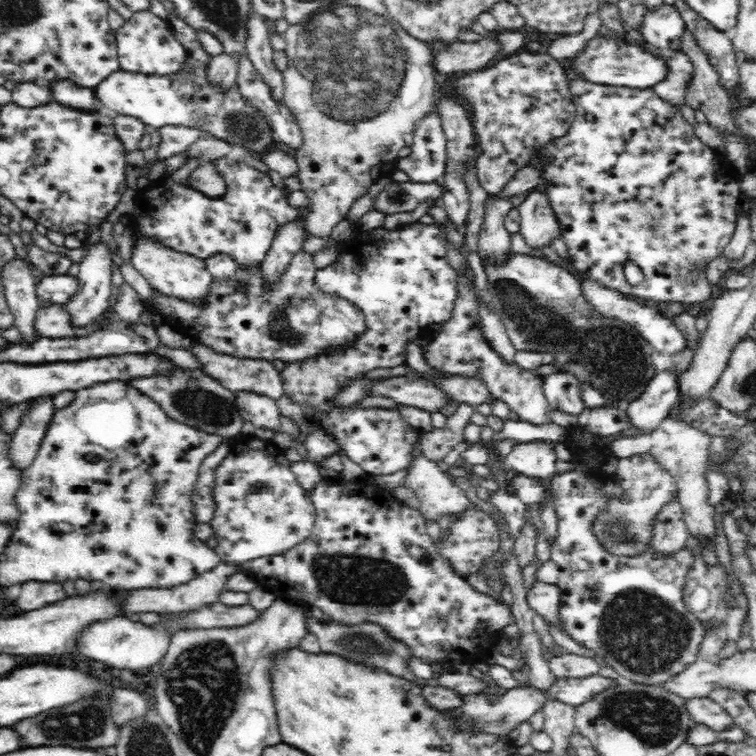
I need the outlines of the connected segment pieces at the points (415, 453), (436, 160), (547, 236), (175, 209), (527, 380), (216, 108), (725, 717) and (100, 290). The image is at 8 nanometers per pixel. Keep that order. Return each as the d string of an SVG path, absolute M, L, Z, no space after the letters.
M420 440L414 442L411 450L411 459L405 468L406 474L403 476L402 484L414 488L416 497L420 499L417 508L425 520L440 520L444 516L452 516L452 514L463 514L466 510L474 508L474 504L466 497L466 491L452 483L452 478L444 474L442 470L436 466L436 462L428 459L422 453Z
M438 112L430 113L416 124L413 143L410 146L412 152L410 152L408 158L398 159L396 163L397 170L405 172L412 182L440 182L446 170L447 145L448 141L442 128L442 118L440 118L440 114L438 114Z
M532 188L525 194L523 202L516 205L513 221L532 250L548 245L548 242L562 238L562 228L556 212L550 205L547 190Z
M188 157L186 163L178 170L174 170L161 180L151 183L149 187L137 191L136 196L134 196L133 214L130 215L132 225L136 227L136 232L158 239L160 243L166 243L176 250L196 255L202 260L214 254L224 253L230 256L238 266L248 263L260 265L272 238L274 238L276 228L284 222L302 219L300 209L288 204L288 196L284 194L284 190L275 186L266 174L251 168L238 157L216 158L212 162L212 165L225 179L227 190L224 195L210 197L200 193L192 188L189 178L191 173L202 165L202 162L203 160L200 158Z
M458 274L459 300L454 307L452 318L441 326L441 331L426 344L423 357L428 366L434 370L448 374L462 374L478 377L486 383L493 397L498 397L510 405L510 410L516 412L519 420L532 424L552 424L552 405L548 402L543 391L543 379L536 370L524 370L516 363L508 364L500 355L492 350L480 330L478 330L477 316L475 316L474 295L465 282L465 278Z
M206 64L188 74L176 72L164 76L118 69L100 79L92 89L93 97L102 102L104 108L115 110L119 115L134 116L154 128L174 123L198 127L210 136L241 146L256 158L276 146L268 123L253 106L245 104L235 84L226 90L226 94L211 87L207 81Z
M712 698L688 699L686 707L692 720L706 723L714 730L723 731L735 725L732 714Z
M102 241L88 245L88 254L79 262L76 271L78 290L76 294L62 304L63 310L69 314L69 319L73 328L86 328L92 322L98 320L98 316L102 316L110 304L111 292L114 290L112 286L112 257L113 253L110 248L102 243Z

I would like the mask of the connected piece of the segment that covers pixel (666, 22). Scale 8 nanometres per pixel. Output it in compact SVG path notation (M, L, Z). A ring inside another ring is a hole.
M660 4L652 10L645 10L639 32L644 42L666 52L676 52L682 48L682 38L687 26L675 5Z

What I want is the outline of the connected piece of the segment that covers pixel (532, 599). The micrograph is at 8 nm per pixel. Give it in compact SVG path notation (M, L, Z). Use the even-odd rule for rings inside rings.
M536 581L528 590L525 590L525 600L534 609L534 612L540 614L546 622L551 622L560 629L556 616L559 605L557 585Z

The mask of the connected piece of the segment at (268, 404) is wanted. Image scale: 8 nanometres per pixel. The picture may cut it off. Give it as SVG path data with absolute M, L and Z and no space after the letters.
M237 390L233 395L245 421L250 421L257 427L272 427L276 432L280 432L279 418L282 414L273 398L250 390Z

